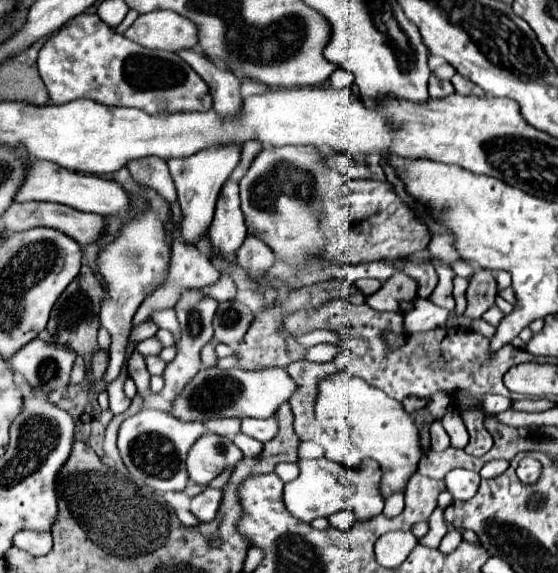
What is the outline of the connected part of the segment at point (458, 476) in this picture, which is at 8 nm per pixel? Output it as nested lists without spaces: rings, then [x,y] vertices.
[[[454,469],[446,477],[446,487],[452,493],[456,501],[466,501],[472,499],[480,487],[480,475],[474,471],[464,471],[464,469]]]

